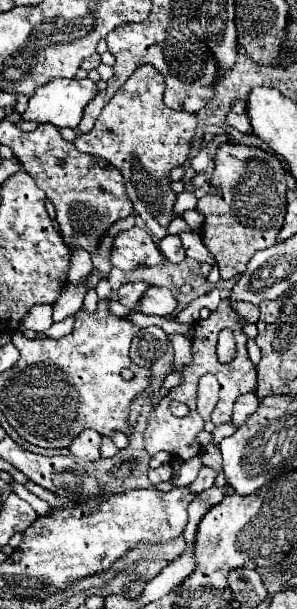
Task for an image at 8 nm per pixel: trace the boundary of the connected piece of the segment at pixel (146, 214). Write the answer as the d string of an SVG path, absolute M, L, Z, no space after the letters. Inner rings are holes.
M150 65L138 67L104 107L94 129L84 135L84 153L106 159L124 175L126 195L134 203L134 211L158 239L168 235L166 227L176 219L176 193L170 189L170 171L188 161L198 125L196 115L168 109L162 101L162 91L162 75Z

